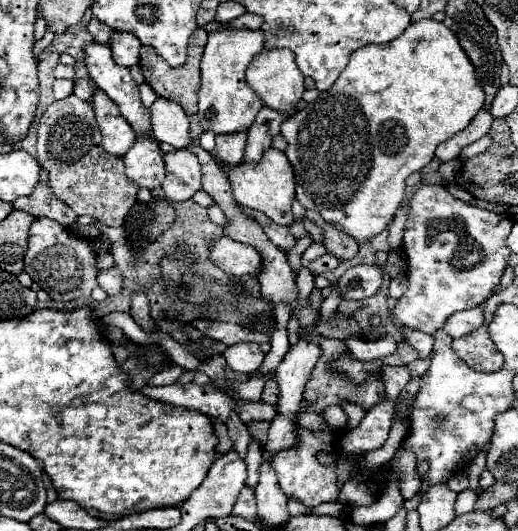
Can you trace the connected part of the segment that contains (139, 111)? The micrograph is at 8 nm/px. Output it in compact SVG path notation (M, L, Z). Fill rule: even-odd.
M89 43L89 45L85 47L85 55L87 55L87 57L85 57L85 65L87 65L87 69L89 69L91 79L95 81L95 85L97 85L101 91L105 91L105 93L119 105L121 115L129 121L129 125L133 127L133 131L135 131L137 135L147 135L149 139L155 139L155 137L151 135L151 113L149 113L147 107L143 107L143 103L141 103L141 99L139 99L139 89L137 89L135 81L131 79L129 69L127 69L127 67L119 67L119 65L113 61L111 49L109 49L107 45Z

